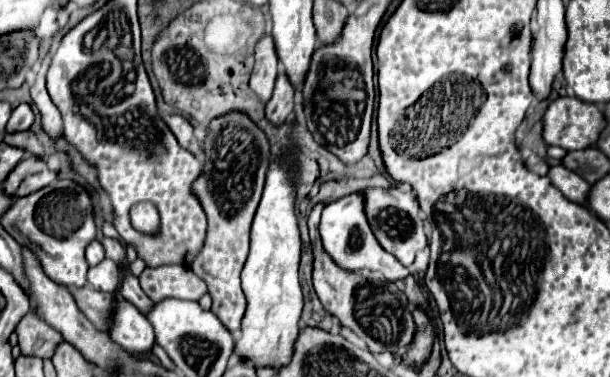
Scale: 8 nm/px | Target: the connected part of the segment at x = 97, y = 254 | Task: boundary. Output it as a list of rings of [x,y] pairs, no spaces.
[[[98,240],[90,242],[88,248],[86,248],[86,260],[88,260],[88,264],[90,264],[90,266],[96,266],[96,264],[102,262],[104,258],[106,258],[106,254],[104,254],[104,246],[102,246]]]

